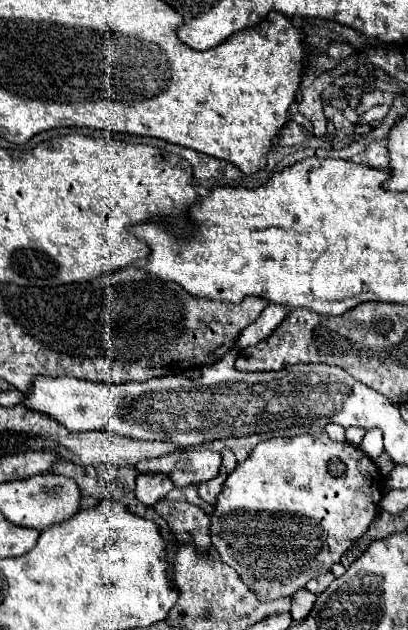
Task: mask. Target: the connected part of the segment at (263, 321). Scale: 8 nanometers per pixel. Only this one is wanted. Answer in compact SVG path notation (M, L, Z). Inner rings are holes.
M269 305L259 317L255 323L251 323L247 329L243 329L241 337L237 339L237 347L239 349L245 349L245 347L251 347L251 345L257 345L261 343L263 339L267 339L271 335L271 331L275 331L275 327L279 327L279 323L285 319L287 315L287 309L285 307L275 307L275 305Z

